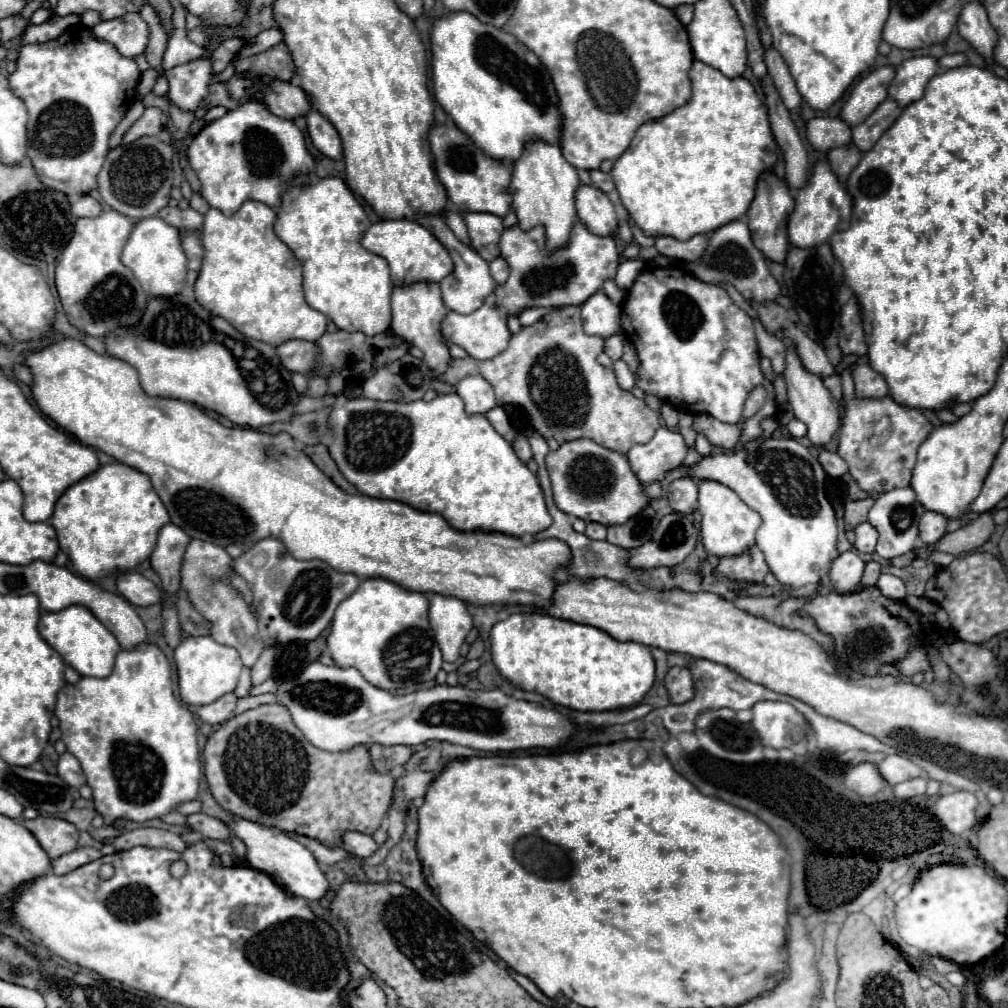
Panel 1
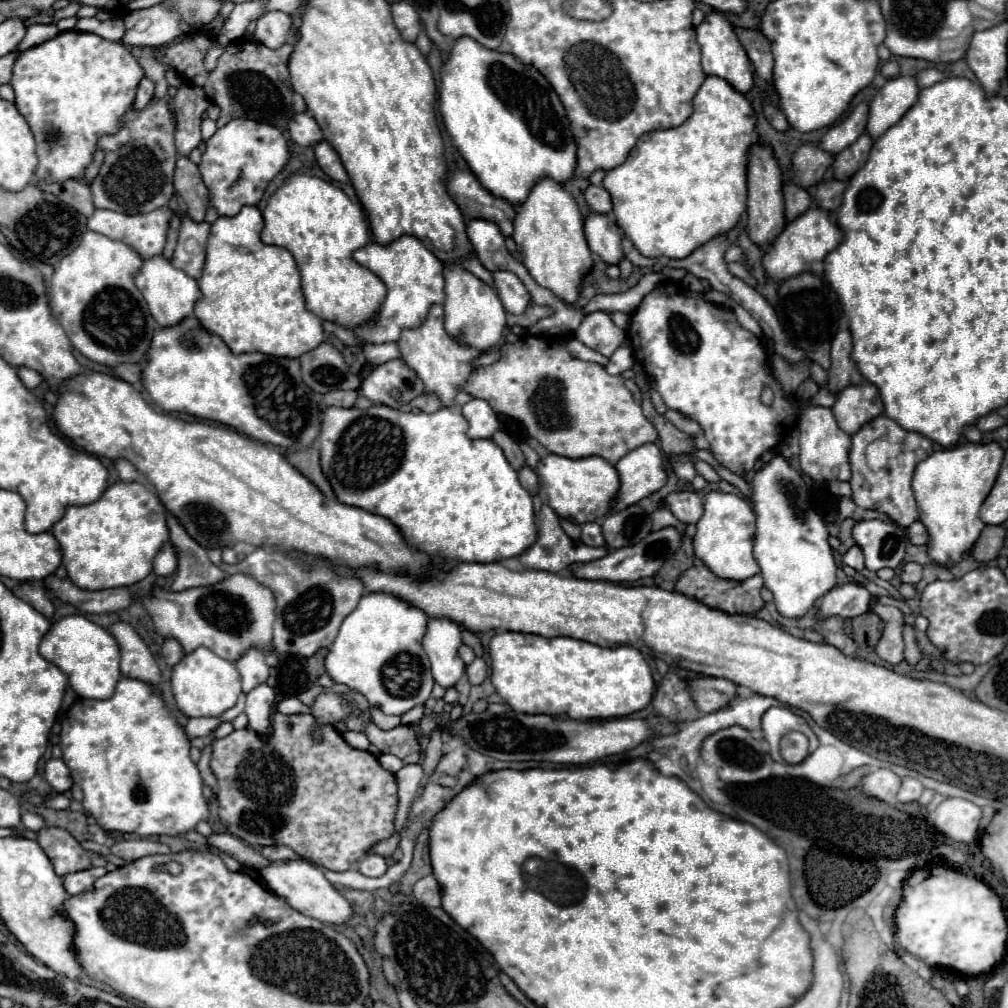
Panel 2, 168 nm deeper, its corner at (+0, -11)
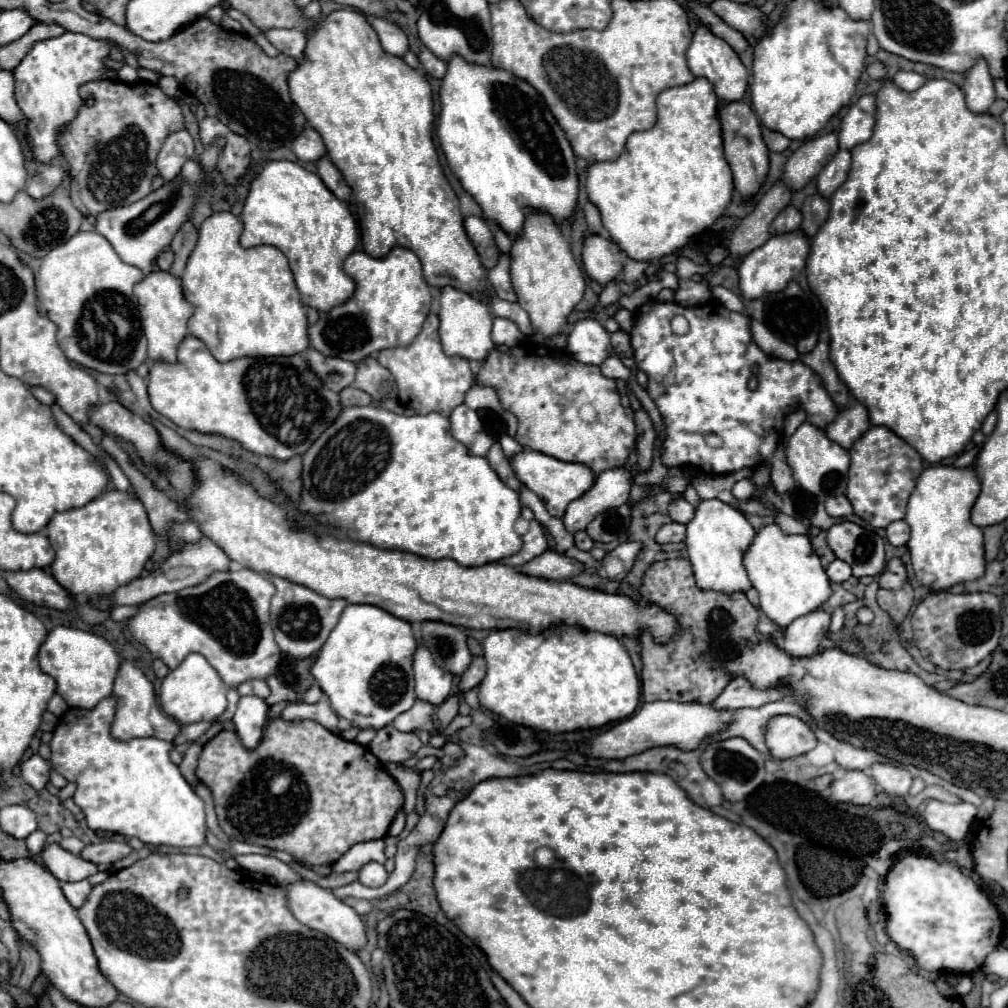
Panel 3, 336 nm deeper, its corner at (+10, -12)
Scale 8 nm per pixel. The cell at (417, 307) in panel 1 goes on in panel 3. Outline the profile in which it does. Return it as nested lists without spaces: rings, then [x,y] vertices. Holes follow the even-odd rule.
[[[430,314],[414,338],[414,342],[406,348],[388,348],[378,354],[378,362],[386,366],[392,376],[396,378],[400,400],[416,408],[420,414],[438,412],[442,416],[450,416],[456,406],[464,402],[464,394],[474,384],[468,360],[464,358],[450,358],[444,354],[440,338],[438,338],[438,316]]]

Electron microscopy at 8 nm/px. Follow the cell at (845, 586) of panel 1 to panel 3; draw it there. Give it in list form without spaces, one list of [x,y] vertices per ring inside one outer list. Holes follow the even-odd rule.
[[[814,610],[802,618],[796,618],[784,630],[782,650],[792,658],[812,656],[818,650],[820,640],[828,634],[828,626],[830,626],[830,614],[824,610]]]

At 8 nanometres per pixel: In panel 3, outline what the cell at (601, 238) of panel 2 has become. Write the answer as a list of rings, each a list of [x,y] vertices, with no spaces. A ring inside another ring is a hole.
[[[596,234],[584,240],[584,248],[582,248],[584,270],[600,286],[606,286],[618,280],[624,268],[624,260],[626,260],[624,252],[612,240]]]

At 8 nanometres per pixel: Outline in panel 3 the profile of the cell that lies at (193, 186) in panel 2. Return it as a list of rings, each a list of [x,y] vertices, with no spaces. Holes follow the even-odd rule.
[[[186,222],[186,224],[178,230],[178,234],[174,236],[174,240],[172,240],[172,244],[170,244],[170,248],[172,248],[174,256],[176,256],[176,258],[174,258],[174,264],[172,264],[170,270],[168,270],[172,276],[176,276],[176,278],[182,276],[184,266],[186,266],[186,262],[188,262],[188,256],[192,254],[196,242],[198,242],[198,230],[192,226],[192,222]]]

